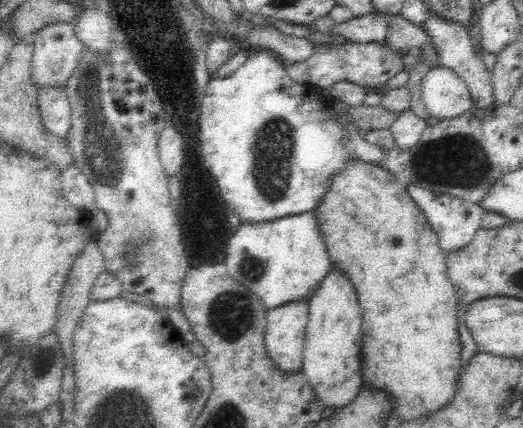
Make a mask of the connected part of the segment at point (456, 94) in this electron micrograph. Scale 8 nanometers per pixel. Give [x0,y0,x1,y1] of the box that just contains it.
[421,66,472,120]

